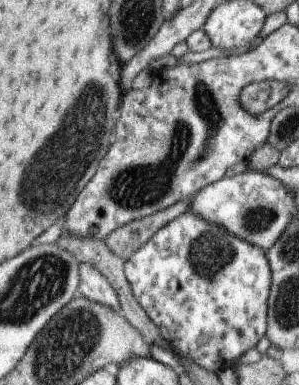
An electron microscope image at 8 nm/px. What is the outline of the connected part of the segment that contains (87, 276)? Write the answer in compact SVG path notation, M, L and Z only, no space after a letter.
M78 264L78 289L81 295L90 302L108 305L115 311L118 309L118 299L111 284L94 267L89 264Z

